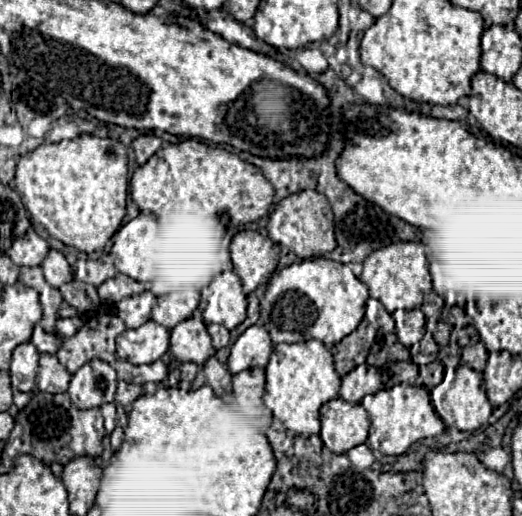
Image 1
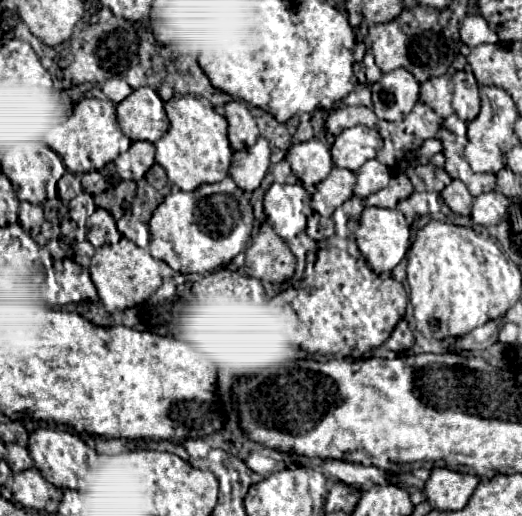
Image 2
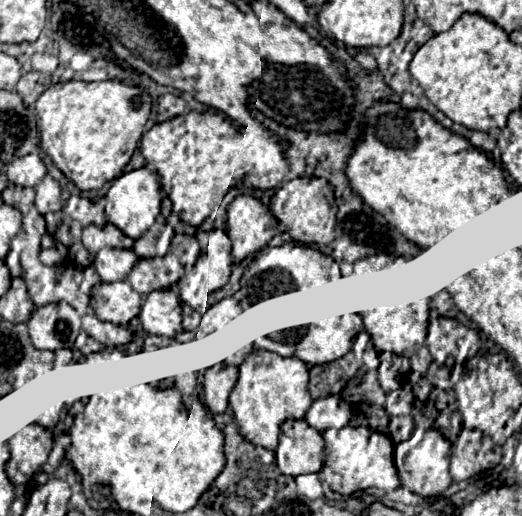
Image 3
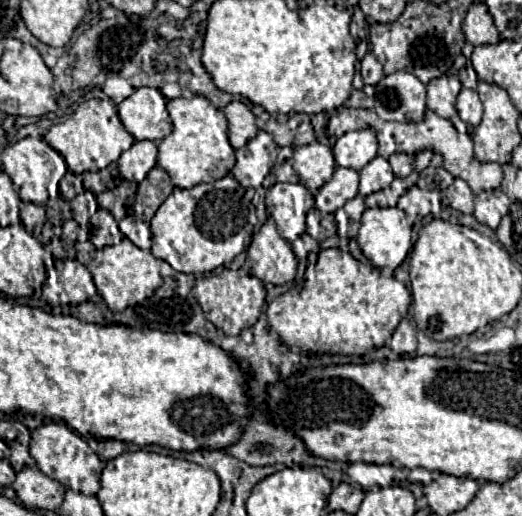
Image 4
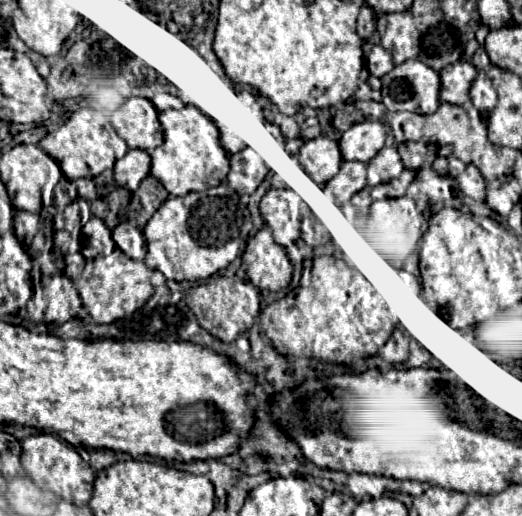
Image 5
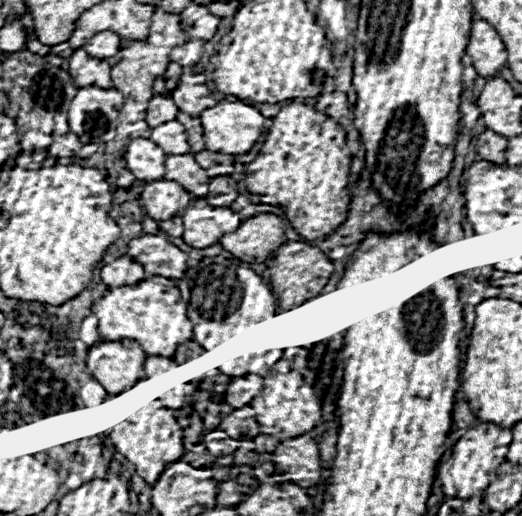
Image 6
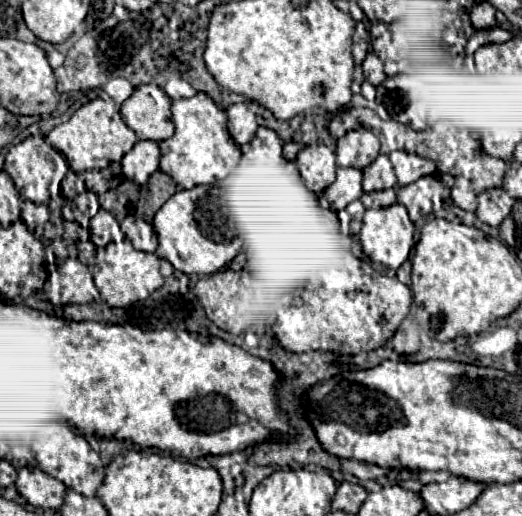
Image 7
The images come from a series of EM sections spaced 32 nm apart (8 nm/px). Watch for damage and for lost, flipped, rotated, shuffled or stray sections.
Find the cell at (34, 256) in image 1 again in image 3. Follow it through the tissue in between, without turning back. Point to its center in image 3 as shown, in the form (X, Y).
(28, 170)

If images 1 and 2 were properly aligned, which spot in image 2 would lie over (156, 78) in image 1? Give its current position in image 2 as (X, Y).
(407, 407)

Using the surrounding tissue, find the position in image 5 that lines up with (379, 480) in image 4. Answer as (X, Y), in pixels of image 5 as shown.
(370, 490)

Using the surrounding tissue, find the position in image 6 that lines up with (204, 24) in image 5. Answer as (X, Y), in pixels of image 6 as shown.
(35, 313)

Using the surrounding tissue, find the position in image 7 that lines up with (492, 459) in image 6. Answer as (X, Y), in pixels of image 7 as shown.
(68, 476)

